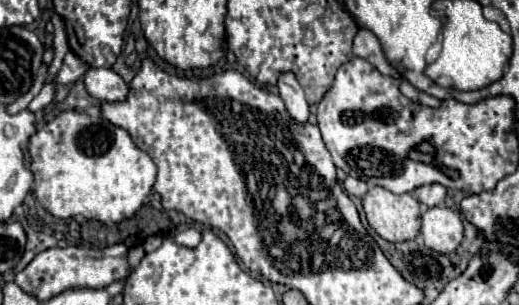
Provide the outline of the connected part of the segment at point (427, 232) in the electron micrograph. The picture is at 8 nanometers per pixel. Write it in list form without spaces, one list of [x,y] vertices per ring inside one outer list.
[[[429,207],[421,215],[421,237],[439,253],[453,253],[463,239],[463,223],[449,207]]]

